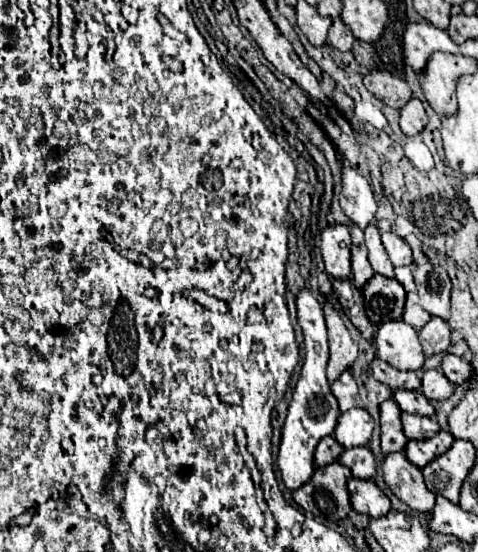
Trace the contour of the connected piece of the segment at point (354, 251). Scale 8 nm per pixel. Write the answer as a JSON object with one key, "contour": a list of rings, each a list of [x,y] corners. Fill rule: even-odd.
{"contour":[[[351,224],[351,268],[353,268],[353,284],[363,288],[369,276],[373,276],[373,268],[367,260],[367,248],[363,242],[363,230],[357,224]]]}

